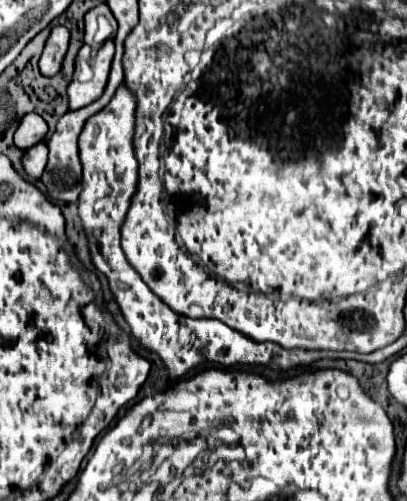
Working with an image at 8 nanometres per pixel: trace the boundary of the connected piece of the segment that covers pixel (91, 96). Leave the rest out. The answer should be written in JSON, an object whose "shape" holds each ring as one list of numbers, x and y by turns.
{"shape":[[108,40,108,44,104,44,98,52,92,52,92,48,88,48,86,44,80,48,76,56,76,70,66,92,70,110,84,108,102,96,112,58,114,58,112,40]]}

